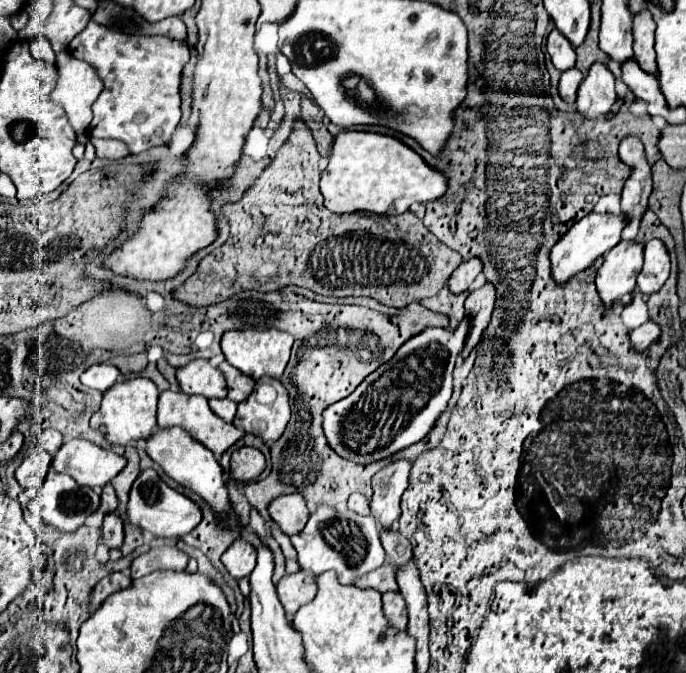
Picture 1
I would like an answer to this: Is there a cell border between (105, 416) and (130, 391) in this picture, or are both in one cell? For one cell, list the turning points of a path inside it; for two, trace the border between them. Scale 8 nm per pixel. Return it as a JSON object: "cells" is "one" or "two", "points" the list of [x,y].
{"cells":"one","points":[[111,398]]}

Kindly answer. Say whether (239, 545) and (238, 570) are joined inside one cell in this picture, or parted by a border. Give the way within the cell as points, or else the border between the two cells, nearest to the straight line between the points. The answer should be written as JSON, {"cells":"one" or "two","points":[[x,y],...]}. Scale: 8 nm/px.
{"cells":"one","points":[[237,558]]}

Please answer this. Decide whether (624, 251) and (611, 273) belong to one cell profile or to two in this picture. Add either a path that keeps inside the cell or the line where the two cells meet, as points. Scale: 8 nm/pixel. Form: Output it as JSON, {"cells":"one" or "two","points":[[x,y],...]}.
{"cells":"one","points":[[616,262]]}

